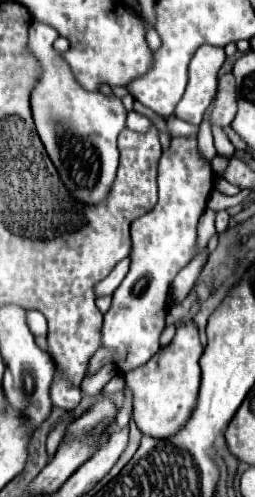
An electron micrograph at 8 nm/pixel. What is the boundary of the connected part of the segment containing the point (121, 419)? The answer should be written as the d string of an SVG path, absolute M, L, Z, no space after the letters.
M126 384L124 386L123 391L125 393L125 400L124 400L122 407L119 409L119 412L116 417L116 423L120 428L123 428L129 424L131 417L132 417L132 408L133 408L132 393Z

